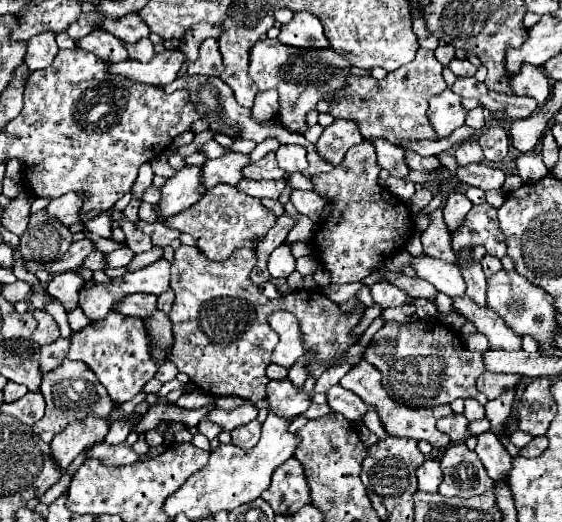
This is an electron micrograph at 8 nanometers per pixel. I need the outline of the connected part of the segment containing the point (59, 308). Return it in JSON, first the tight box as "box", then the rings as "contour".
{"box":[44,302,72,338],"contour":[[[50,302],[44,308],[57,322],[61,337],[68,338],[72,331],[68,324],[68,317],[65,309],[60,302]]]}

